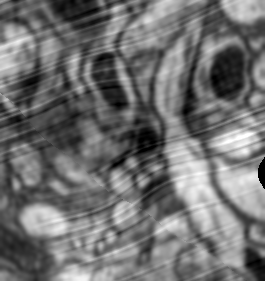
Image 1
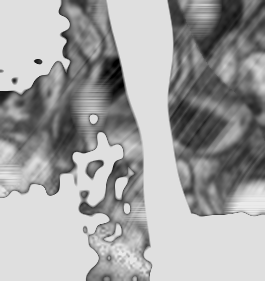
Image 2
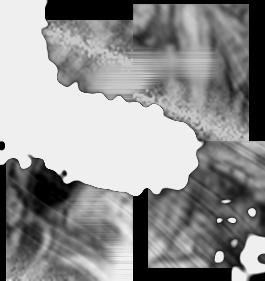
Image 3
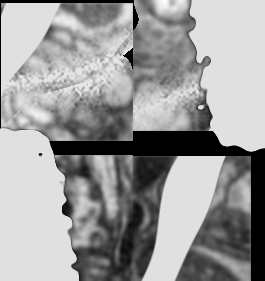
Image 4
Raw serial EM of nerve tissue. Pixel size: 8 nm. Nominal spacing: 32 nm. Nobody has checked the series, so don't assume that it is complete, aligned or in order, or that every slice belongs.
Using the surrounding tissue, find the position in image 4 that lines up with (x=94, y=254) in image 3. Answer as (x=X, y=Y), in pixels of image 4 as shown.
(x=235, y=255)

